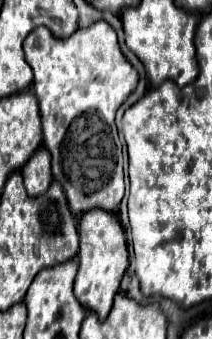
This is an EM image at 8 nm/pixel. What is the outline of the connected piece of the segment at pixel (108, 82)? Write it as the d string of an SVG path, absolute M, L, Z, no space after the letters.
M98 21L86 29L78 29L68 39L56 39L46 31L46 27L36 27L24 41L24 55L34 71L34 93L42 115L44 147L52 155L52 175L62 185L72 213L86 213L96 207L110 213L118 211L124 197L124 177L122 145L114 115L126 97L136 89L138 71L122 55L114 29L106 21Z

